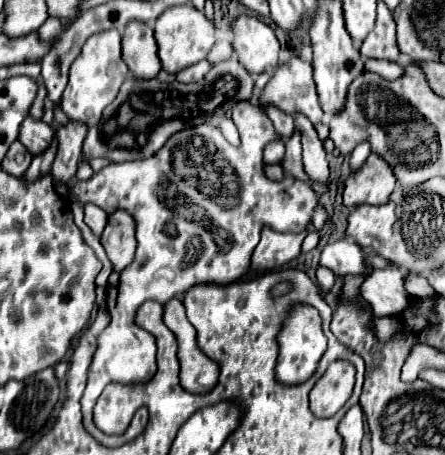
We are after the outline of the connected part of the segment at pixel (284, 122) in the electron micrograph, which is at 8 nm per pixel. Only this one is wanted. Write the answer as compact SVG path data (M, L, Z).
M265 105L265 107L261 107L263 109L263 113L273 121L273 125L275 125L275 129L277 131L281 131L281 135L285 137L285 139L289 139L291 135L293 135L293 117L291 115L287 115L287 113L283 113L279 107L275 107L275 105Z

